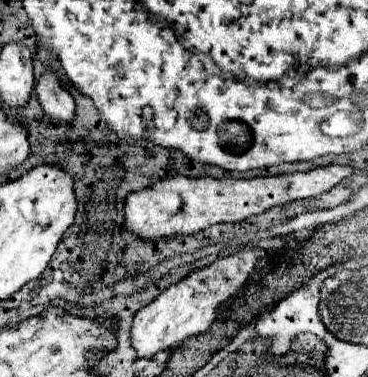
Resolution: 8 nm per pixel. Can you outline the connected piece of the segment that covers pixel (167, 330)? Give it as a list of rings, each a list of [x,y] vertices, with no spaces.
[[[242,249],[230,257],[216,259],[208,267],[202,267],[178,283],[166,287],[150,305],[142,307],[134,315],[132,325],[132,345],[138,351],[138,357],[154,357],[160,351],[172,353],[180,347],[182,341],[204,333],[216,319],[220,303],[230,299],[248,279],[258,261],[258,249]]]

